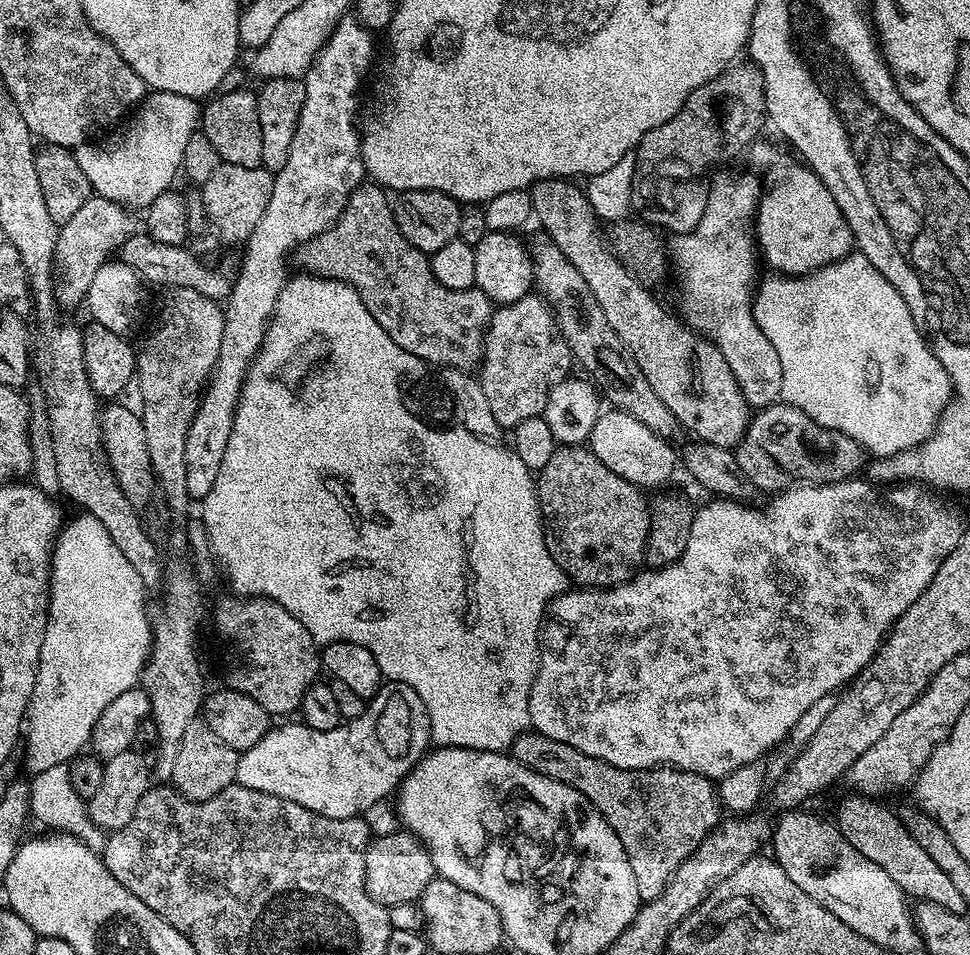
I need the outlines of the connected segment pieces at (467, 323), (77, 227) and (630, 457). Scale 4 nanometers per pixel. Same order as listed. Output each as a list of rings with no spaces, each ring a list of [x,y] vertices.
[[[375,182],[361,183],[359,188],[348,195],[342,214],[332,225],[301,244],[294,253],[297,269],[314,276],[324,276],[327,280],[340,280],[349,284],[362,298],[366,310],[390,334],[396,345],[405,348],[411,356],[423,360],[437,369],[457,368],[467,372],[475,369],[484,354],[484,331],[494,311],[494,302],[481,288],[475,286],[466,290],[450,290],[438,282],[432,273],[432,265],[425,253],[419,252],[398,230],[394,222],[392,205],[385,189]]]
[[[93,194],[71,216],[70,222],[59,225],[56,238],[55,271],[59,273],[55,298],[61,305],[85,303],[94,274],[109,259],[112,248],[122,246],[128,237],[137,235],[138,220],[128,216],[129,209],[116,201]]]
[[[601,411],[597,415],[586,441],[587,447],[592,449],[602,466],[614,470],[614,474],[626,478],[626,482],[637,488],[649,490],[662,487],[671,478],[676,464],[678,468],[678,456],[672,453],[673,445],[628,412],[611,411]]]

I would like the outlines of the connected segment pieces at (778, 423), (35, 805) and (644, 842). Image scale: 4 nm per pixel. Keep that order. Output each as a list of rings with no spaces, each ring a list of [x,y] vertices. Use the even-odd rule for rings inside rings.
[[[777,402],[769,408],[761,408],[751,417],[746,434],[734,449],[737,464],[742,469],[745,481],[760,484],[764,480],[764,468],[768,468],[777,460],[780,468],[790,475],[808,472],[812,468],[812,456],[821,456],[832,467],[833,481],[852,478],[856,472],[865,467],[866,453],[860,443],[841,432],[823,428],[816,424],[802,410],[792,404]]]
[[[79,514],[80,516],[76,516],[72,521],[65,523],[63,528],[61,529],[60,535],[56,538],[56,543],[52,550],[52,555],[50,559],[50,595],[48,598],[48,625],[46,626],[46,634],[44,635],[44,641],[42,642],[42,650],[40,651],[40,665],[38,666],[38,670],[36,671],[36,681],[34,682],[34,690],[32,691],[32,701],[28,704],[28,710],[26,713],[26,740],[28,736],[28,768],[32,772],[40,772],[36,777],[30,780],[31,789],[29,792],[29,798],[31,800],[31,815],[33,817],[40,819],[42,823],[45,824],[45,829],[55,830],[60,834],[67,834],[69,836],[73,836],[75,840],[81,840],[86,847],[88,847],[91,852],[100,854],[104,851],[104,842],[106,839],[105,829],[98,827],[92,819],[88,816],[88,806],[83,798],[78,794],[78,790],[74,790],[74,785],[70,783],[70,770],[68,769],[67,763],[70,760],[73,760],[76,756],[81,755],[85,751],[86,745],[91,741],[92,731],[94,730],[94,726],[98,722],[98,718],[102,714],[102,710],[106,710],[106,706],[110,706],[110,702],[114,702],[114,698],[118,698],[118,694],[126,694],[126,690],[130,690],[131,688],[137,687],[140,674],[144,671],[145,664],[148,663],[148,654],[152,651],[152,630],[153,625],[150,623],[150,616],[148,620],[148,612],[146,609],[146,601],[142,598],[142,590],[144,589],[144,583],[141,578],[141,569],[136,569],[134,565],[128,561],[128,556],[123,552],[119,547],[121,546],[117,540],[114,538],[110,538],[110,534],[106,532],[106,526],[102,526],[102,522],[98,522],[98,518],[94,518],[93,516],[89,516],[87,514]]]
[[[529,730],[520,735],[510,749],[512,759],[522,766],[552,778],[578,790],[596,809],[596,813],[614,830],[618,842],[622,842],[622,850],[626,850],[626,858],[630,862],[630,870],[634,870],[634,882],[638,882],[638,894],[641,901],[647,902],[664,895],[666,888],[673,883],[678,866],[694,854],[708,833],[716,827],[718,815],[717,789],[707,776],[699,776],[693,772],[684,772],[680,768],[661,766],[659,768],[619,768],[610,766],[590,754],[582,754],[574,746],[566,742],[558,742],[554,738],[546,738],[546,734]]]

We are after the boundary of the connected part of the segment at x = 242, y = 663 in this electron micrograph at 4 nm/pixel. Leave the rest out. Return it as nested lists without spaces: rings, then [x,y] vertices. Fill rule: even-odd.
[[[256,598],[251,602],[236,602],[240,604],[220,604],[216,608],[216,632],[228,643],[228,681],[227,687],[236,692],[246,694],[266,710],[269,717],[284,716],[287,712],[295,713],[300,707],[306,690],[317,683],[321,675],[322,665],[320,652],[315,640],[285,608],[274,600]]]

